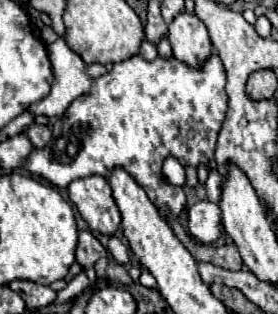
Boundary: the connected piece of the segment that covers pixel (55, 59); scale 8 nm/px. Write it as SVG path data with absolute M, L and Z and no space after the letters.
M59 36L47 48L53 64L55 82L51 86L51 92L43 100L35 102L29 112L51 118L61 116L75 98L85 94L91 88L91 78L85 70L85 62L67 46L65 38Z

